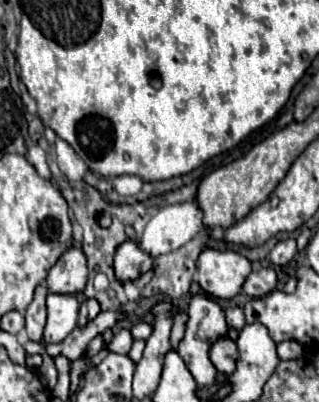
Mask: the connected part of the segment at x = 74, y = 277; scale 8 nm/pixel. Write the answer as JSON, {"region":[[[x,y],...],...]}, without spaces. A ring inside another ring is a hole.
{"region":[[[74,245],[50,269],[46,277],[46,289],[48,293],[58,295],[78,295],[84,291],[86,279],[88,279],[86,255],[80,247]]]}

